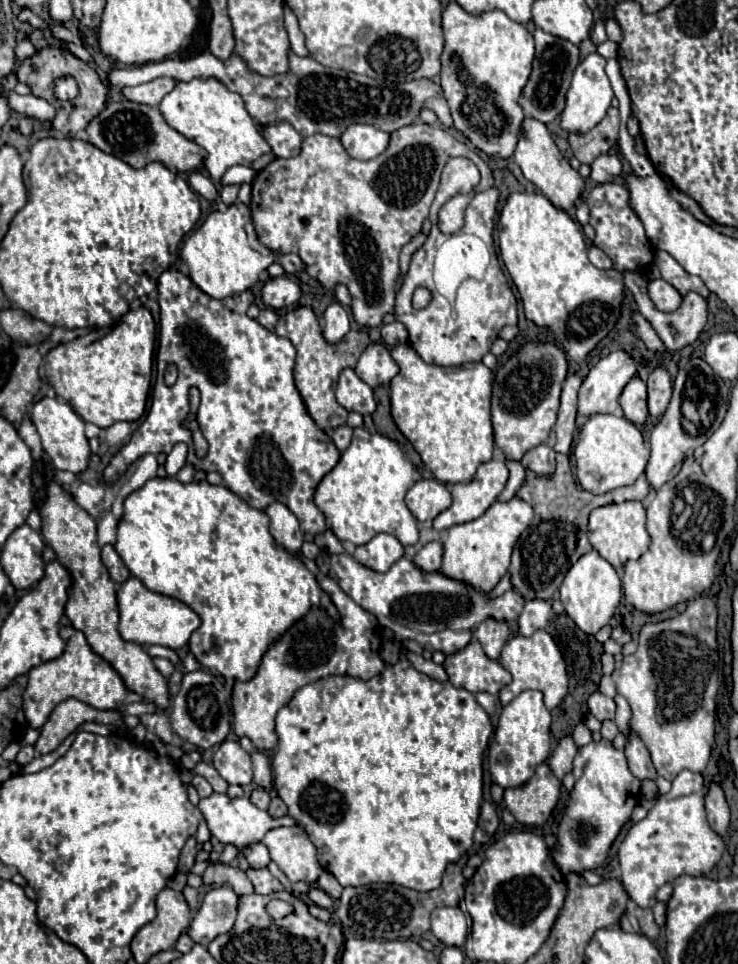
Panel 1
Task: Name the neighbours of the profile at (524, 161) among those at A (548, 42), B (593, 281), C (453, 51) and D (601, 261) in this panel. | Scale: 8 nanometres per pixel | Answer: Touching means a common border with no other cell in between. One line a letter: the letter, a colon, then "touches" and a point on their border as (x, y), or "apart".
A: touches (537, 119)
B: touches (552, 203)
C: touches (521, 139)
D: apart

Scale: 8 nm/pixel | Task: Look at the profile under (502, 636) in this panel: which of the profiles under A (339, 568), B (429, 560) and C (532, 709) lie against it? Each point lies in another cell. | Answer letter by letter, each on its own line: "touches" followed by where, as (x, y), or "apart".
A: touches (491, 617)
B: apart
C: apart

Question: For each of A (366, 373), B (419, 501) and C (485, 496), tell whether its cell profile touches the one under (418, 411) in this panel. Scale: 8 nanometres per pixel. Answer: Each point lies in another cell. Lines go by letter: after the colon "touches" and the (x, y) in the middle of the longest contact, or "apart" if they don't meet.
A: touches (396, 365)
B: touches (439, 481)
C: touches (474, 474)

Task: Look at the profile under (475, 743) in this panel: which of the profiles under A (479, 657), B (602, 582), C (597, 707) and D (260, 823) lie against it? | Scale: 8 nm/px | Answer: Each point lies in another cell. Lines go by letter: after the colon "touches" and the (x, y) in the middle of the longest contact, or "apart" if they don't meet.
A: touches (461, 687)
B: apart
C: apart
D: touches (292, 818)

